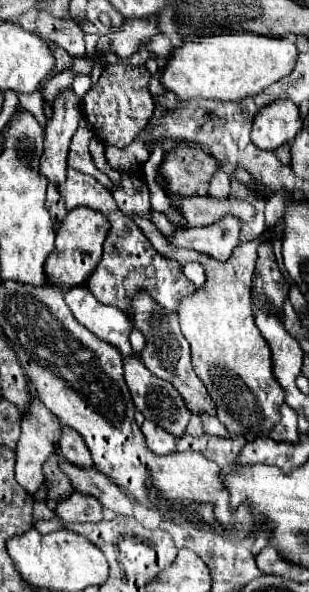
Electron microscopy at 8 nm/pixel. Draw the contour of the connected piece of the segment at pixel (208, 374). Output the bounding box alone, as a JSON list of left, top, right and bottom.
[133,217,284,438]

